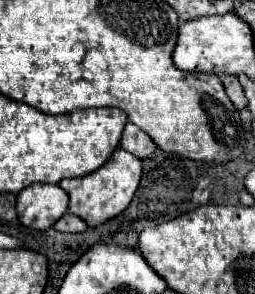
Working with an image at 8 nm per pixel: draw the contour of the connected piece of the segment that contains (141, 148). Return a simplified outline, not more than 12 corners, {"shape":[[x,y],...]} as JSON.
{"shape":[[132,122],[122,134],[124,150],[140,160],[156,150],[154,140]]}

